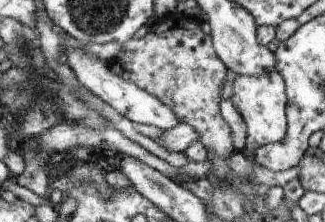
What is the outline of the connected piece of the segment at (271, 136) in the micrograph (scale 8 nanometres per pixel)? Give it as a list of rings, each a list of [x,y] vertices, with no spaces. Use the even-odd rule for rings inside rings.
[[[277,69],[259,76],[236,75],[230,99],[248,124],[246,148],[243,150],[246,157],[251,158],[263,145],[285,138],[288,131],[288,91],[285,77]]]

